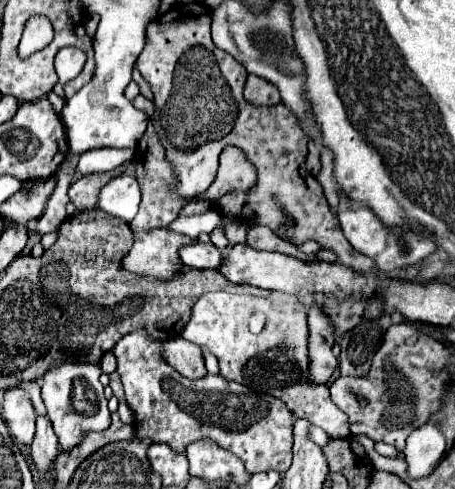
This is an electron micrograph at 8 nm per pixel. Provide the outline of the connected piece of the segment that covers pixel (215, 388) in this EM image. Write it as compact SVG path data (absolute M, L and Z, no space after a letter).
M143 329L127 333L119 339L113 355L117 359L117 373L121 375L121 383L125 387L125 399L135 413L135 427L139 437L147 437L153 443L167 443L173 451L185 451L191 441L207 437L221 445L223 449L233 451L243 463L247 473L263 473L263 471L287 471L291 465L291 445L293 445L293 413L287 411L287 405L281 399L271 395L257 395L255 391L225 381L221 375L205 375L203 379L187 379L179 375L179 371L171 369L163 359L163 341L157 341Z

